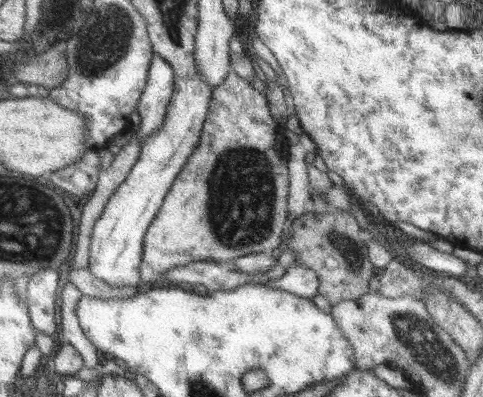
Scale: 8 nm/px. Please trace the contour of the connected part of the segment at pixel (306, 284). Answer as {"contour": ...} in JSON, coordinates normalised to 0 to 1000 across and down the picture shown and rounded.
{"contour":[[[605,665],[600,675],[592,675],[588,695],[547,710],[547,720],[551,725],[576,725],[584,736],[600,736],[600,741],[621,746],[621,751],[650,751],[658,741],[663,715],[658,715],[646,680],[634,680],[629,670]]]}

